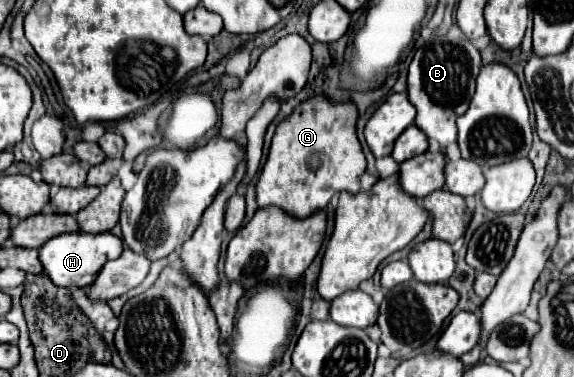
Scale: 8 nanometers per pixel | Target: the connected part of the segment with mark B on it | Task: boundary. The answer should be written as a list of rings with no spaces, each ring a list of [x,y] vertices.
[[[436,37],[424,47],[416,49],[408,69],[408,101],[416,107],[416,127],[420,127],[428,139],[446,147],[456,141],[456,119],[468,109],[476,77],[482,67],[480,51],[468,39],[450,41],[448,37]]]

